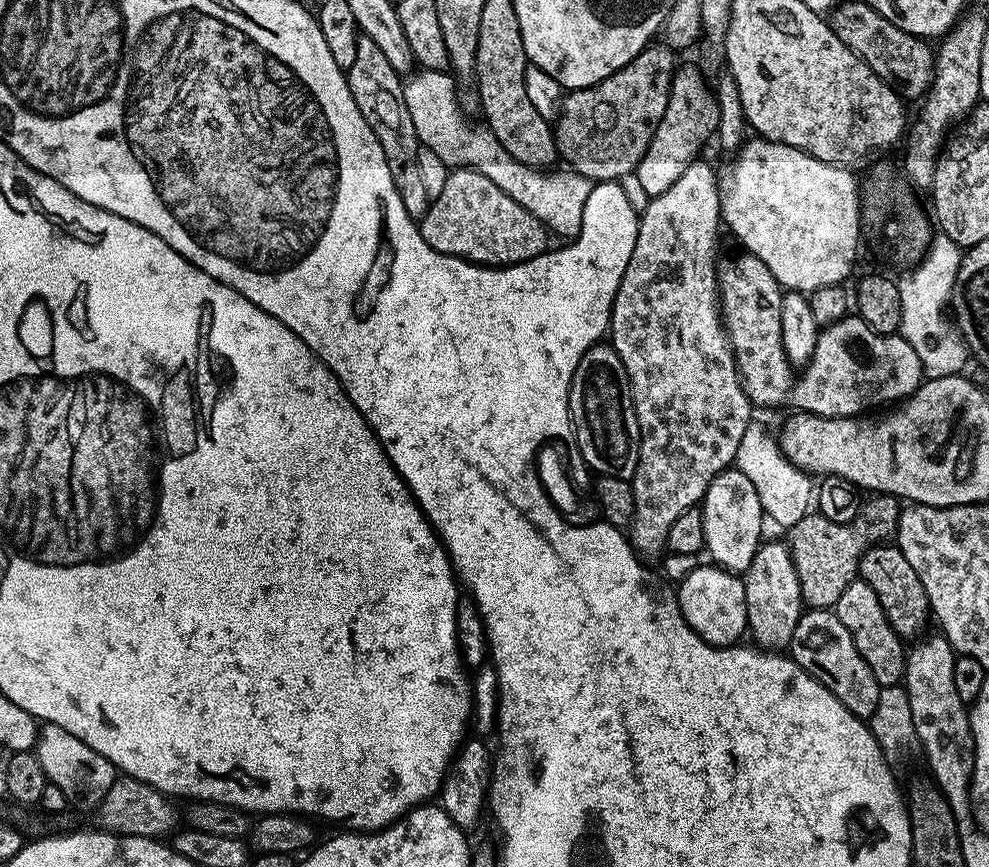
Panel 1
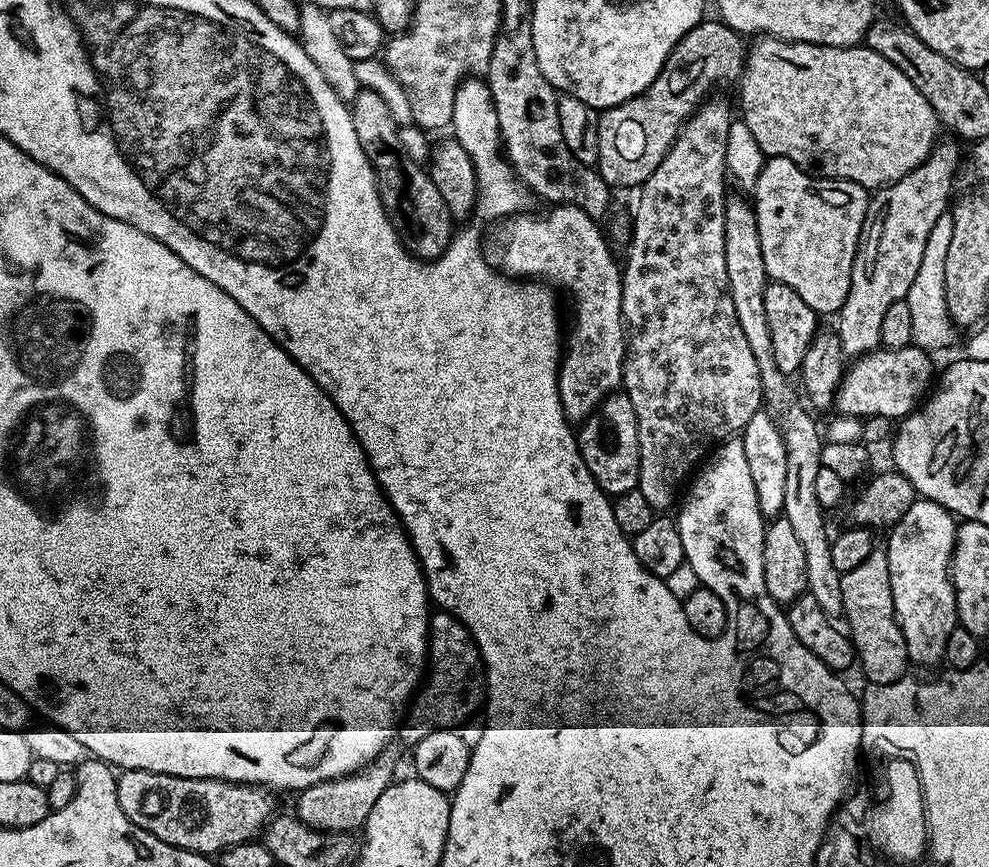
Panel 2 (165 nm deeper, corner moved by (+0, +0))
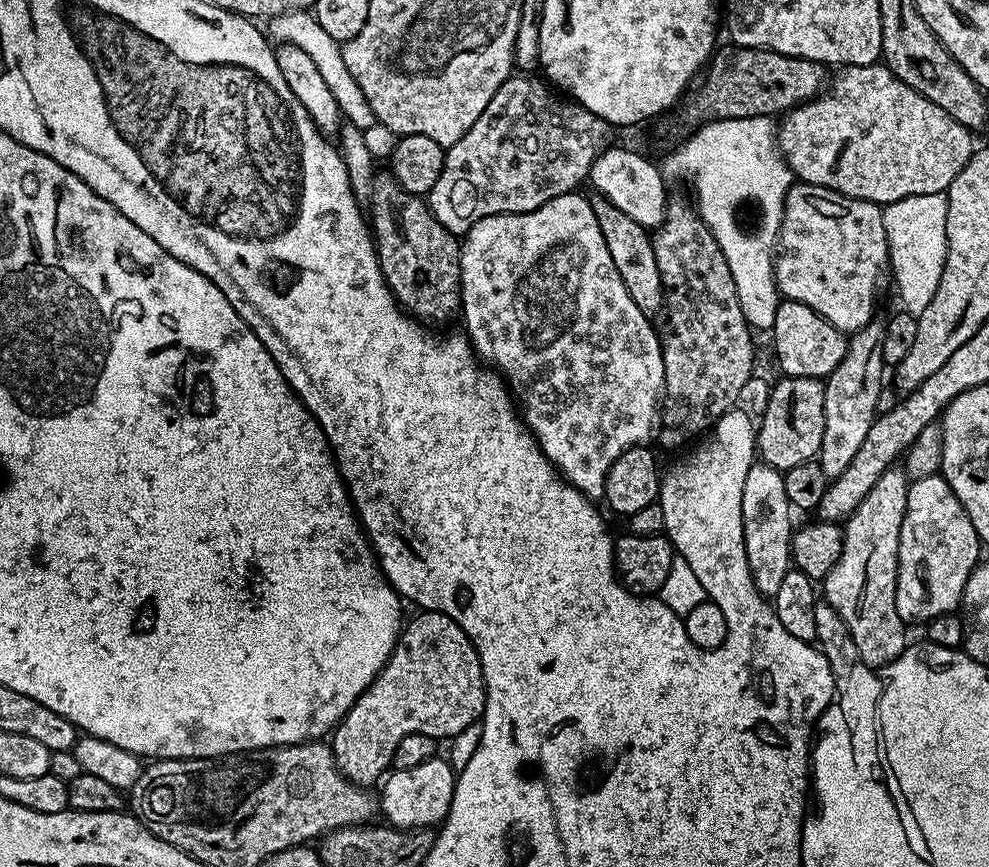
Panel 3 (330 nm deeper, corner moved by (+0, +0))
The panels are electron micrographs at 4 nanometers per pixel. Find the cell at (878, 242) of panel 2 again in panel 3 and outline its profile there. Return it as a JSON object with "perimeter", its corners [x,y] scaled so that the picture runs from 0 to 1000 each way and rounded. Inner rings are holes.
{"perimeter":[[[890,367],[879,369],[876,376],[860,384],[857,388],[857,403],[851,418],[847,418],[847,422],[843,422],[841,430],[833,438],[835,496],[831,496],[831,514],[827,532],[837,551],[850,549],[855,542],[855,537],[859,537],[859,533],[863,533],[863,524],[868,524],[868,514],[872,514],[872,510],[876,510],[876,501],[880,501],[880,491],[887,482],[888,472],[891,469],[891,467],[889,468],[890,451],[894,448],[894,428],[896,428],[896,421],[892,413],[893,384],[894,369]]]}

